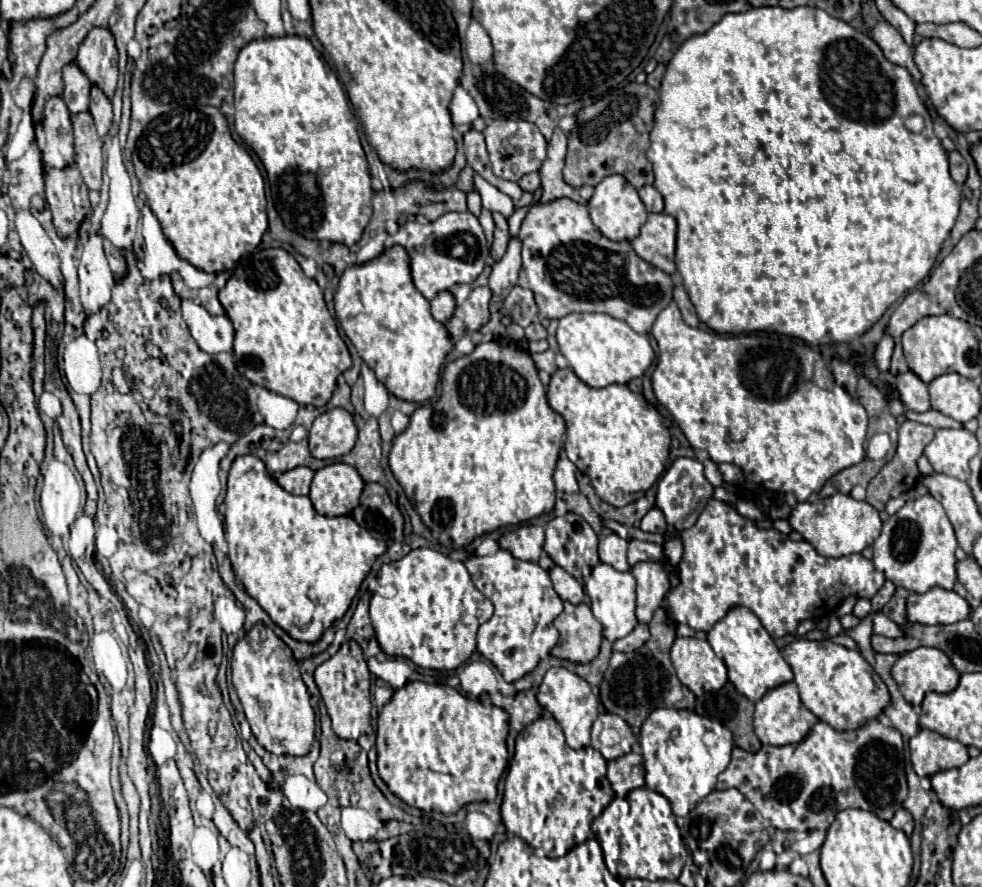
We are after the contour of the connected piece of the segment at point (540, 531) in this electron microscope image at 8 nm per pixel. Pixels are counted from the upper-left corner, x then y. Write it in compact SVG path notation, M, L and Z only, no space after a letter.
M534 524L512 528L498 540L498 544L502 550L512 552L512 556L516 556L518 560L538 562L544 546L544 528Z

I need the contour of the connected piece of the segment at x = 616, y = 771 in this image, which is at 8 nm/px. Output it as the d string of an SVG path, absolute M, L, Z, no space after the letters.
M634 752L608 762L608 780L618 798L624 798L630 790L644 786L644 776L632 774L632 768L638 764L642 764L642 756Z

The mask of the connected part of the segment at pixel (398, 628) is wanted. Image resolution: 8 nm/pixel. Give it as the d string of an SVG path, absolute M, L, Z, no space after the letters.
M416 548L404 558L384 564L380 568L378 582L380 586L390 584L396 588L396 594L392 598L374 594L370 600L370 620L372 620L372 628L376 632L376 640L382 652L388 656L408 658L416 666L426 668L426 670L456 670L458 666L462 666L476 650L478 626L484 624L494 612L492 602L470 580L466 566L430 548Z

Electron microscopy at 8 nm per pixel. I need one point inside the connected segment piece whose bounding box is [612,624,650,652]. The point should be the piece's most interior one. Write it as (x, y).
(639, 635)

